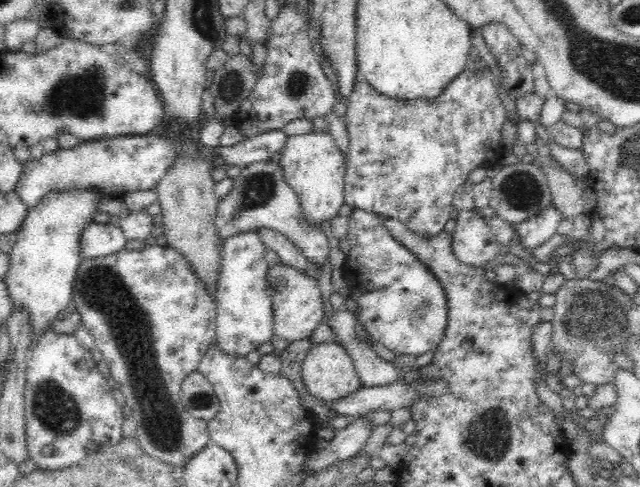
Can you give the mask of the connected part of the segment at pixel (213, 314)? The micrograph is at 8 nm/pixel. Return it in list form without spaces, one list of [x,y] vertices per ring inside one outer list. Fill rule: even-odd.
[[[141,245],[136,246],[134,250],[120,250],[118,253],[101,257],[101,258],[82,258],[80,262],[76,281],[73,289],[74,305],[76,311],[82,316],[82,323],[92,334],[94,339],[94,346],[102,353],[102,360],[105,360],[109,366],[111,382],[113,389],[119,389],[125,396],[125,404],[131,408],[131,416],[137,422],[137,433],[135,439],[139,442],[140,448],[151,457],[157,458],[163,464],[168,463],[174,466],[184,467],[186,462],[200,452],[204,446],[210,444],[210,437],[208,436],[207,421],[194,418],[185,409],[181,401],[181,384],[188,377],[188,374],[197,371],[197,366],[204,356],[205,350],[214,343],[215,330],[217,327],[217,309],[215,298],[206,291],[204,281],[196,275],[196,271],[192,269],[192,265],[186,262],[184,258],[166,246]]]

